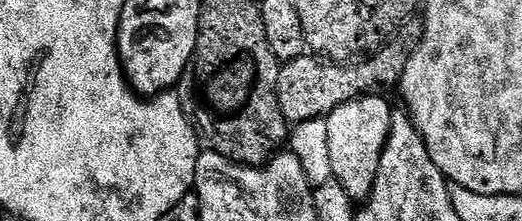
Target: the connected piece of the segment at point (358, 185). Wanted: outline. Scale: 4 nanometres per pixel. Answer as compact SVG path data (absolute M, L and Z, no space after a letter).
M382 95L357 97L336 107L325 118L328 129L328 146L331 156L333 180L338 181L348 191L350 200L355 203L365 202L374 186L374 176L378 174L382 148L390 134L390 115L392 106Z

